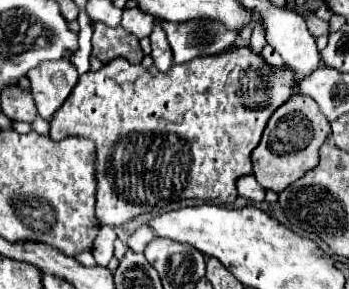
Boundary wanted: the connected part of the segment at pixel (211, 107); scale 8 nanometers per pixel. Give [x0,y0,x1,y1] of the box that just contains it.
[50,47,296,225]

